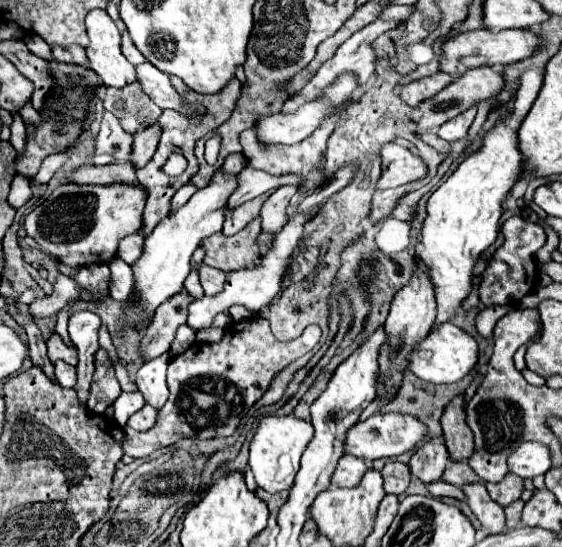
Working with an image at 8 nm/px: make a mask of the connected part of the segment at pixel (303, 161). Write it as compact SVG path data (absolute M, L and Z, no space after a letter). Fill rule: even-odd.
M338 113L336 117L328 117L328 121L324 121L324 125L318 129L318 133L314 137L308 137L308 141L302 141L300 145L294 145L294 147L286 147L286 145L272 145L272 149L260 145L260 141L256 141L256 131L254 129L248 129L240 135L240 143L244 147L244 157L248 159L248 165L250 167L260 167L262 171L270 173L270 175L288 175L288 173L294 173L294 175L300 175L302 177L302 185L300 189L312 189L320 179L322 179L322 171L320 171L320 155L326 151L326 141L328 137L332 135L334 127L336 127L336 121L338 121Z

